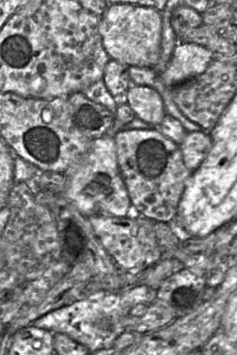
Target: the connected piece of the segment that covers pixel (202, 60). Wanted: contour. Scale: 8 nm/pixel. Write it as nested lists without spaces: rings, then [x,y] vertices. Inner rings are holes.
[[[179,42],[165,72],[160,76],[164,84],[172,88],[205,72],[212,61],[212,54],[207,47]]]

